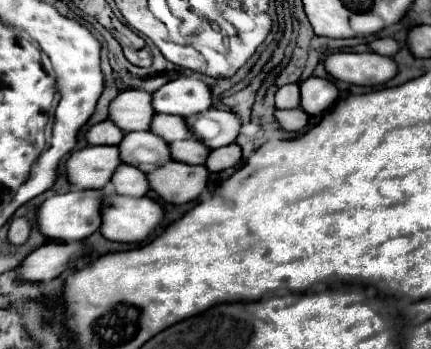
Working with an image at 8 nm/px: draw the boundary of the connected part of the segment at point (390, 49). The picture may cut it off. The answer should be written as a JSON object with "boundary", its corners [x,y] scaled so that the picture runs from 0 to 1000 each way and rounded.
{"boundary":[[[912,106],[870,112],[870,117],[856,123],[856,135],[861,135],[861,146],[870,146],[870,152],[879,152],[879,158],[898,158],[898,163],[912,163],[912,158],[930,140],[930,129],[926,129]]]}

